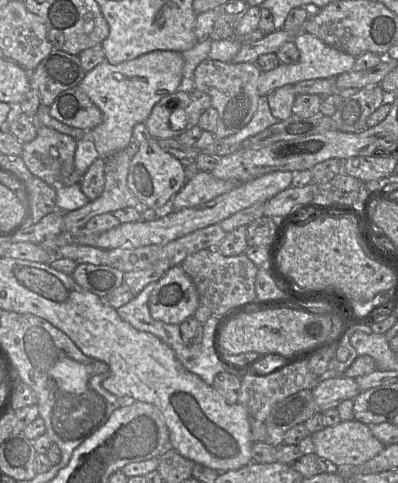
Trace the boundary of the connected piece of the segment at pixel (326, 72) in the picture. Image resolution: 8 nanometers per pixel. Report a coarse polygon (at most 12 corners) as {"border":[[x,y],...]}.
{"border":[[305,31],[294,38],[296,64],[261,73],[266,97],[283,86],[336,78],[352,71],[356,58]]}

